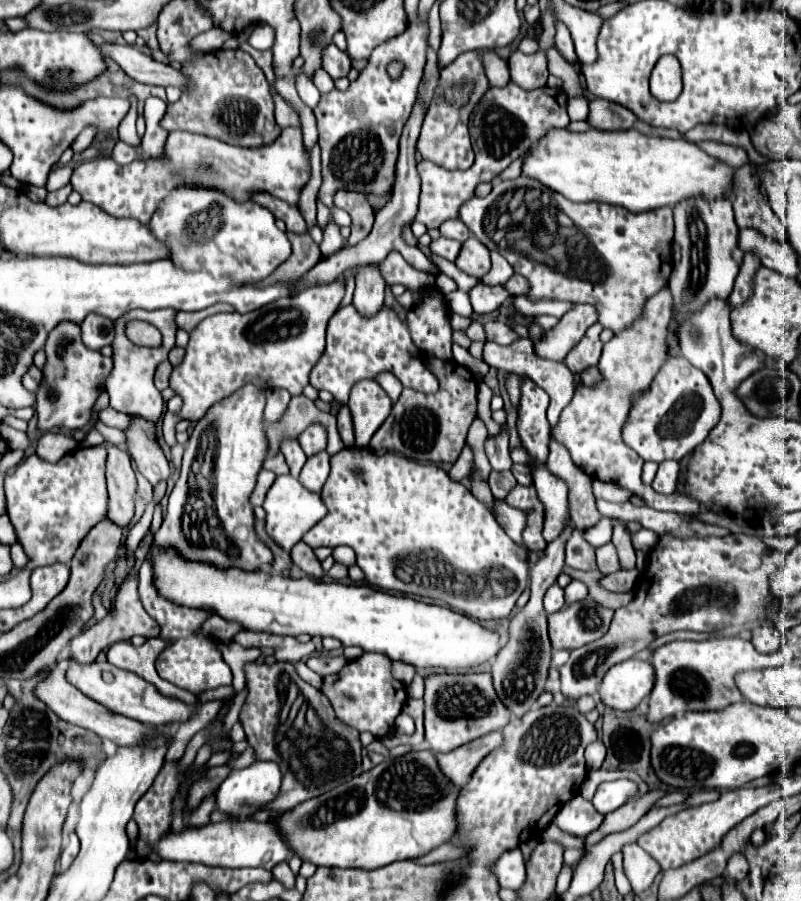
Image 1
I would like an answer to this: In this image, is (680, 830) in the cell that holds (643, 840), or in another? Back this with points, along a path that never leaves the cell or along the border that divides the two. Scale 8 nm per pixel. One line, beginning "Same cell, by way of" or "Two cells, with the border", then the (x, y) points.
Same cell, by way of (662, 835)

